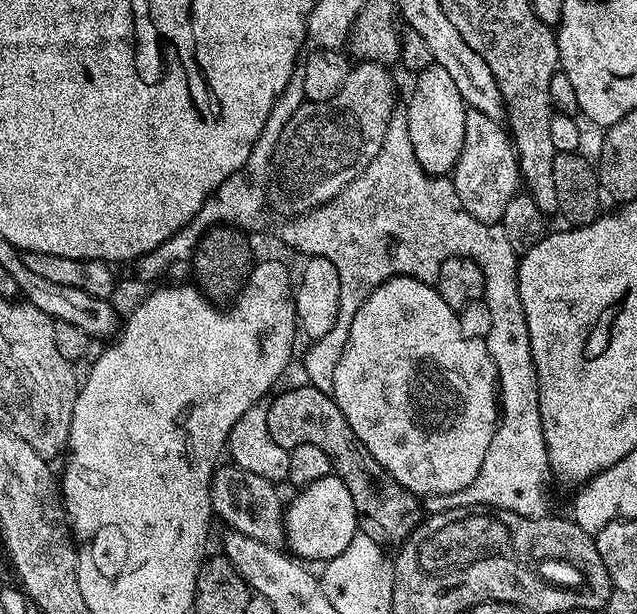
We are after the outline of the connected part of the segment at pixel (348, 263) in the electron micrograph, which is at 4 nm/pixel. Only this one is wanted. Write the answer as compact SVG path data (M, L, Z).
M396 111L392 115L381 151L377 151L369 167L365 167L365 171L361 171L361 175L357 175L353 183L349 183L336 197L329 199L329 203L318 205L307 213L292 216L290 220L288 225L280 227L280 239L289 248L304 253L304 258L324 257L329 263L333 263L337 275L340 276L340 310L337 311L337 321L323 338L311 345L311 362L307 365L307 373L311 376L308 377L310 384L324 391L330 391L333 387L333 371L337 371L337 363L341 363L353 315L357 315L361 303L365 303L365 299L369 299L369 295L377 287L381 287L381 283L391 277L415 277L419 281L434 283L439 274L439 265L450 257L468 257L482 267L485 275L485 300L489 315L493 315L493 327L485 340L489 355L497 367L499 379L499 426L495 429L493 443L489 443L485 463L481 463L481 471L477 471L477 479L473 479L469 487L456 493L426 498L425 509L428 514L432 514L446 509L485 505L488 509L513 511L522 517L542 518L548 512L546 481L547 477L549 481L551 464L541 427L539 380L533 363L529 327L525 323L525 307L521 307L521 295L517 291L519 257L513 243L509 243L502 224L488 224L473 219L473 215L465 211L455 190L455 182L450 176L432 177L424 171L413 155L407 114L403 111Z

